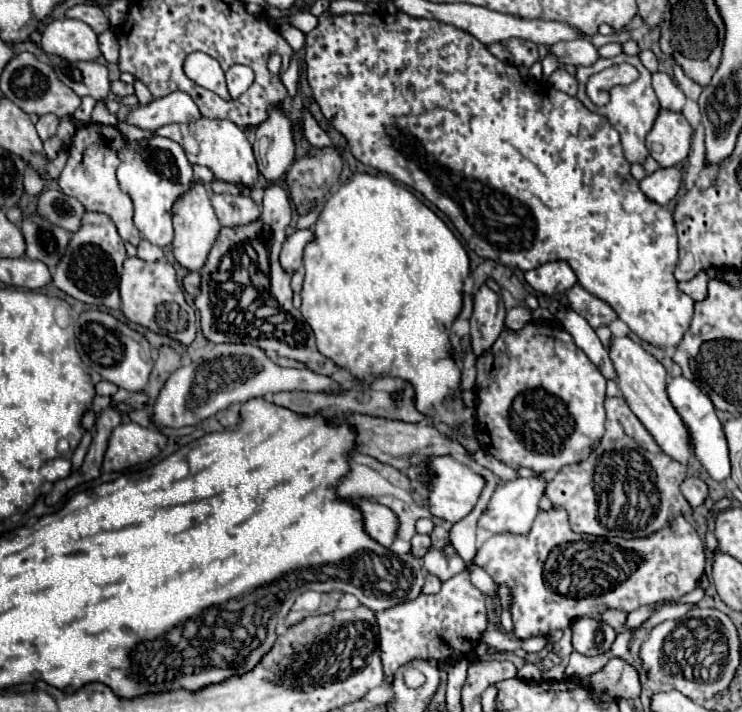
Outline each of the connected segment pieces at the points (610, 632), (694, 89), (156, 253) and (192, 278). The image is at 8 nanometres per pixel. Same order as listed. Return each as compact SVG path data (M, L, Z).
M592 617L576 619L572 625L572 647L580 655L602 655L614 643L616 631L610 625L594 621Z
M674 65L674 79L676 79L678 87L684 91L684 95L686 95L688 99L694 99L694 101L696 101L696 99L700 97L702 87L700 87L700 85L696 85L690 77L686 77L680 65Z
M142 239L140 243L138 243L138 257L140 259L144 259L144 261L158 261L158 259L162 259L164 257L164 253L162 253L162 249L160 247L156 247L156 245L152 245L150 241L146 241L146 239Z
M188 273L188 275L182 279L182 285L184 285L186 293L196 295L196 293L200 291L200 275L198 275L198 273Z

